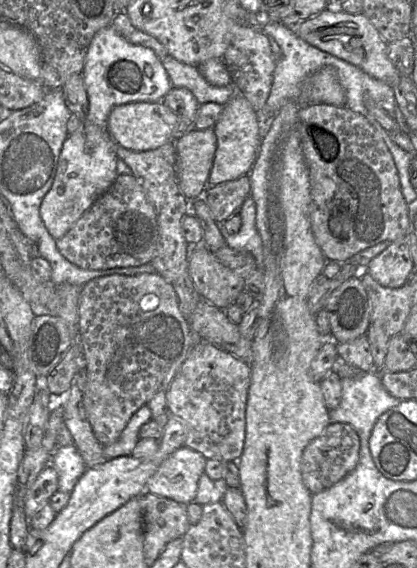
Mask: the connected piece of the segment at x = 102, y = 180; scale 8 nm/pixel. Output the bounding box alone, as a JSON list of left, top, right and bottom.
[40,26,174,240]

